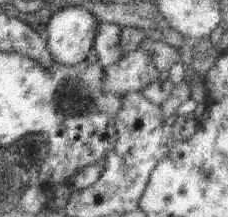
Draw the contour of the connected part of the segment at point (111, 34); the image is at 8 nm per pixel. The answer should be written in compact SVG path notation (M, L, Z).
M99 21L97 25L97 36L93 50L97 53L98 62L103 66L113 66L117 64L125 53L121 51L121 29L119 24Z

